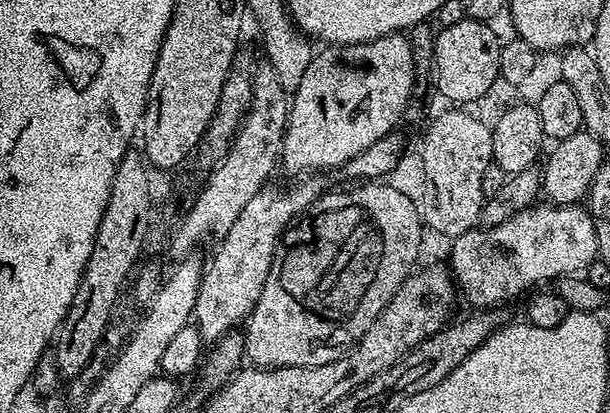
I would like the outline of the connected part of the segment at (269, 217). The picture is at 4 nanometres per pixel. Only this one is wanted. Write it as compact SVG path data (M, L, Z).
M310 178L287 190L267 184L256 192L256 196L252 196L252 200L248 200L248 204L244 204L240 216L236 216L234 223L221 235L222 243L202 275L192 318L202 335L203 343L213 344L246 322L254 311L254 305L260 300L260 292L264 292L268 272L280 250L278 237L282 229L301 210L302 213L309 211L323 190L318 178Z

